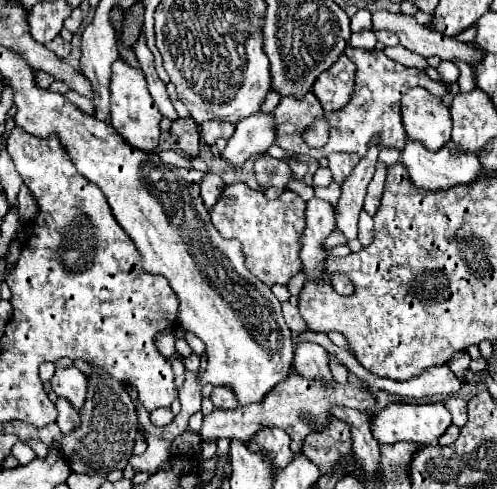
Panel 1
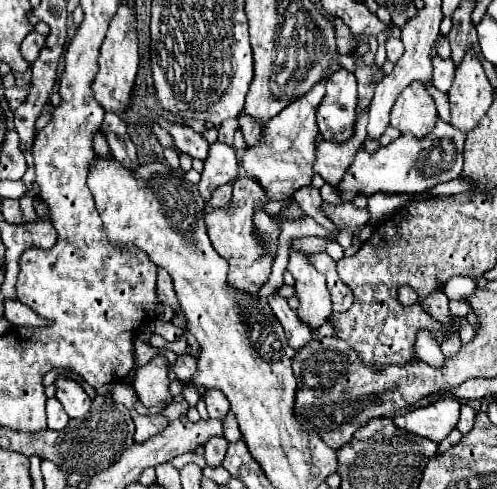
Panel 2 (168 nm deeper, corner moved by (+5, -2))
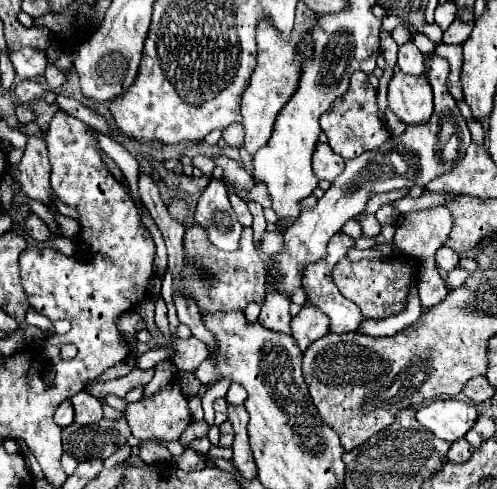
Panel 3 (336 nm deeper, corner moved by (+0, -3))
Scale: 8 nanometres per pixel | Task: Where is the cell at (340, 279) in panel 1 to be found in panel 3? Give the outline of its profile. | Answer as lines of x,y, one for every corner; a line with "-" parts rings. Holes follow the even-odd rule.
337,232
337,234
329,240
329,244
327,244
327,254
325,254
321,260
309,264
309,266
305,268
305,274
303,274
303,288
305,288
307,296
313,300
313,304
317,304
317,306
329,316
329,320
331,320
331,332
335,332
335,334
353,332
353,330
357,330
359,324
363,322
363,316
361,316
357,304
351,302
351,300
347,300
347,298
337,290
337,286
335,286
333,280
331,280
331,270
333,270
333,266
337,264
337,260
341,260
341,258
345,256
345,252
351,248
351,244
353,244
353,238
345,236
343,232

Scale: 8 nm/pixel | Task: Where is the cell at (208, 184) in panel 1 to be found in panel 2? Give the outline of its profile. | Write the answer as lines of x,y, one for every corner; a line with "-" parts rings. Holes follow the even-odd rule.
226,183
214,191
214,195
210,199
210,207
214,207
214,209
228,207
230,199
232,199
232,183

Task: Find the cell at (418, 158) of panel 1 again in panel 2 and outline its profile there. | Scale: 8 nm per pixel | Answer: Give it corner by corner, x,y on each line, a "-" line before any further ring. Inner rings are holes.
442,119
436,121
436,127
430,135
422,139
402,133
396,141
386,147
380,147
376,153
368,153
366,149
356,151
352,165
348,167
342,183
336,185
340,191
342,203
352,203
354,197
364,195
370,197
374,193
418,193
428,191
438,183
446,183
456,179
462,173
462,149
464,149
466,135
450,123

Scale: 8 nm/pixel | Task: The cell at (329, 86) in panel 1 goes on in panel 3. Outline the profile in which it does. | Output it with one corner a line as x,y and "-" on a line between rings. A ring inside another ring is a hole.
355,72
355,76
351,76
349,88
347,92
335,100
335,104
331,106
329,112
325,112
321,116
321,128
329,138
329,146
343,158
355,158
367,150
375,150
379,148
387,138
389,132
385,130
385,126
381,124
379,116
377,116
377,102
375,102
375,88
369,84
367,74
365,72

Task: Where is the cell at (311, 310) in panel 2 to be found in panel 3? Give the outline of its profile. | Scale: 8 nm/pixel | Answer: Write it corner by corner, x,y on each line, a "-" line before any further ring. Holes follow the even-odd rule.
311,300
305,302
301,312
291,320
291,336
297,340
299,348
305,350
311,342
329,332
329,318

